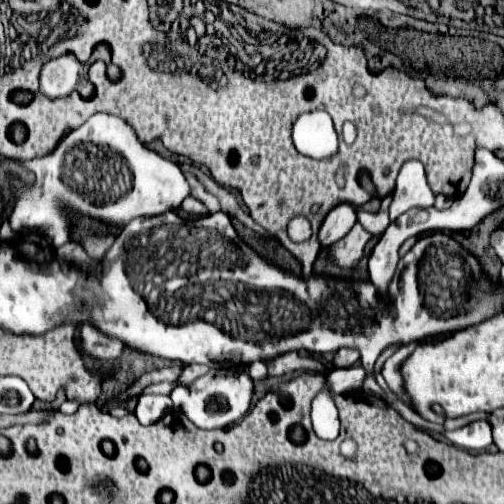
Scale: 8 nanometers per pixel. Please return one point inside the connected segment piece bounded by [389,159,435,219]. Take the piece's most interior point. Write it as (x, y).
(412, 190)

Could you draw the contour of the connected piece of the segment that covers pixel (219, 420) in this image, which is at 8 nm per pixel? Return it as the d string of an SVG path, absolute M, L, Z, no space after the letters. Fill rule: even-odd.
M209 371L207 375L199 377L191 387L177 387L171 393L173 407L181 407L181 411L199 427L199 429L221 429L235 421L239 421L251 405L253 381L247 373L233 373L233 371Z

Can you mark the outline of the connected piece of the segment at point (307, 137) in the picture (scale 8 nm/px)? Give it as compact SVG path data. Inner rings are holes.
M309 111L299 115L293 125L293 143L299 153L325 159L337 151L337 133L325 111Z

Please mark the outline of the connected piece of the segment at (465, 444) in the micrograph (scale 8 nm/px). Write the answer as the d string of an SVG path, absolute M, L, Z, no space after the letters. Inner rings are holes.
M473 421L461 429L455 431L443 431L443 435L457 447L469 449L469 451L483 451L487 449L491 441L491 427L489 421Z

